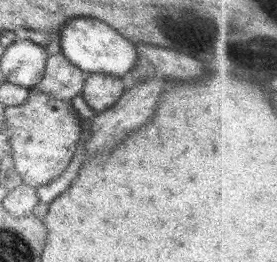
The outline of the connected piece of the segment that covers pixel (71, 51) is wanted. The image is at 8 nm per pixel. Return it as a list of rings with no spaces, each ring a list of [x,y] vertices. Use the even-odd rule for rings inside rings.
[[[74,17],[68,21],[68,25],[64,25],[60,35],[61,54],[87,74],[103,73],[123,77],[128,72],[134,72],[134,66],[141,62],[136,59],[135,43],[98,19]]]

